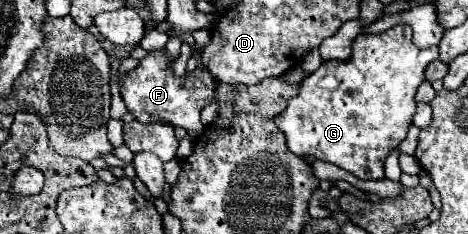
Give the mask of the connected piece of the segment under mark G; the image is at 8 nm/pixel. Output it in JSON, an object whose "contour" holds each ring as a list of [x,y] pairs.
{"contour":[[[395,25],[393,29],[387,29],[383,33],[363,33],[363,35],[357,35],[357,39],[353,41],[353,51],[351,51],[351,57],[347,61],[323,61],[321,67],[307,75],[299,87],[299,93],[295,97],[291,97],[287,101],[287,109],[283,113],[279,113],[275,117],[275,123],[277,127],[285,133],[287,137],[287,147],[289,151],[293,151],[295,155],[299,157],[305,157],[305,155],[313,155],[315,159],[321,159],[321,161],[329,161],[329,163],[335,163],[337,167],[353,173],[355,177],[359,179],[383,179],[383,165],[385,165],[385,159],[389,155],[389,151],[397,149],[397,145],[405,139],[407,135],[407,129],[411,125],[411,117],[415,115],[415,91],[417,87],[425,81],[425,67],[439,57],[439,47],[427,47],[427,49],[419,49],[411,43],[411,27],[409,25]]]}

